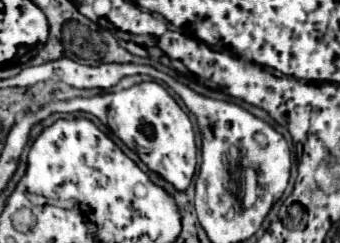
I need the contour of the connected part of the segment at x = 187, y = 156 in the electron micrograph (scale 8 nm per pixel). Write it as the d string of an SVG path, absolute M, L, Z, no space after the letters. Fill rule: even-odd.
M141 82L121 92L109 92L101 96L93 96L93 116L97 116L103 124L107 124L115 136L119 136L143 164L161 174L163 180L171 182L179 192L187 190L193 174L195 174L195 134L187 114L179 108L179 104L169 96L169 92L157 82ZM143 126L153 126L155 136L149 138L143 132Z

